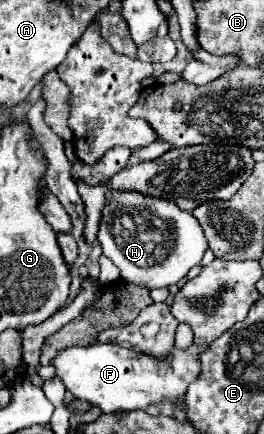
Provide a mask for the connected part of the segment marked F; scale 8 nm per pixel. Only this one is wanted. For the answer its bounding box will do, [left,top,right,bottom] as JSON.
[51,344,207,412]

